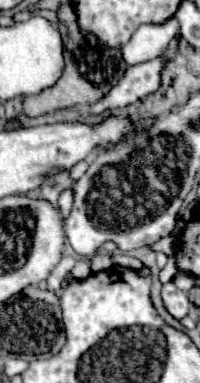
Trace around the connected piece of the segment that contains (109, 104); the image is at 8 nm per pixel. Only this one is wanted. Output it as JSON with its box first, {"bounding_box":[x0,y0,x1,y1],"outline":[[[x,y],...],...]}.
{"bounding_box":[87,36,179,116],"outline":[[[175,36],[167,44],[167,48],[163,50],[161,56],[135,64],[135,66],[129,66],[125,70],[125,74],[121,76],[121,80],[109,92],[99,102],[95,102],[87,108],[89,114],[97,116],[107,108],[125,108],[127,104],[133,104],[139,98],[145,98],[147,94],[157,92],[161,86],[161,70],[165,68],[165,64],[169,60],[175,58],[177,44],[179,44],[179,38]]]}

